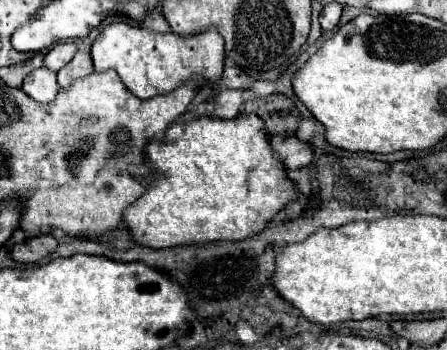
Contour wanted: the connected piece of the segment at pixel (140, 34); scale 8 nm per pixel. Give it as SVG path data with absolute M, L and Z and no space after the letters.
M111 22L107 24L91 48L93 66L97 72L113 68L121 82L137 98L153 98L167 94L177 84L183 84L191 78L203 78L207 86L215 86L223 70L223 38L215 28L205 32L181 36L175 32L153 32L143 26L133 26L129 22Z

